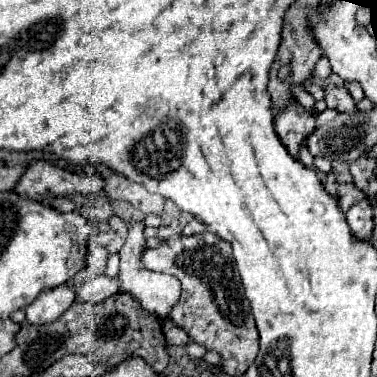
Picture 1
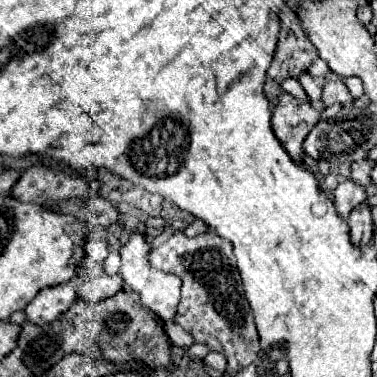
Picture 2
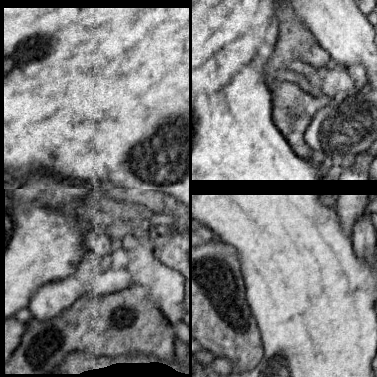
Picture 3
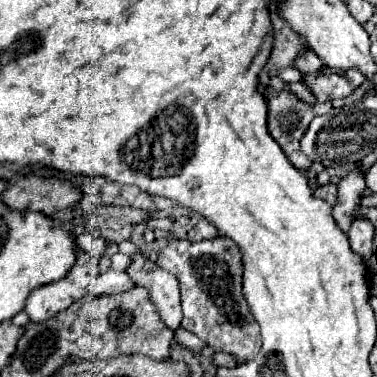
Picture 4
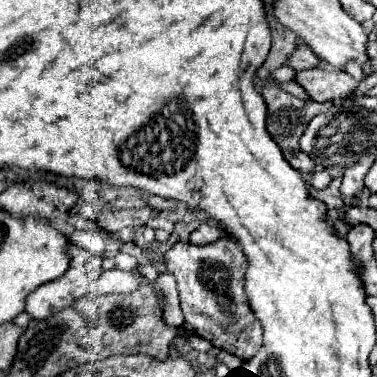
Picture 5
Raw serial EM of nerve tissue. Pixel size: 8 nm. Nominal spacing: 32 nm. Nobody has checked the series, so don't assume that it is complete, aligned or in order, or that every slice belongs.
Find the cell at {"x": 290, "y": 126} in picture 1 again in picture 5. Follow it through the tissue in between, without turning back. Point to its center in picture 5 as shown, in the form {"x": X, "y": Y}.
{"x": 288, "y": 117}

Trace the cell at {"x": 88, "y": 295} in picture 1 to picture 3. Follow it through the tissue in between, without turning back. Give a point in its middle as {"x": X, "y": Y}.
{"x": 112, "y": 280}

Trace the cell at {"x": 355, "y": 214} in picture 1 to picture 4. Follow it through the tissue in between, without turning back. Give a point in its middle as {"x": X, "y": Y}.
{"x": 361, "y": 233}

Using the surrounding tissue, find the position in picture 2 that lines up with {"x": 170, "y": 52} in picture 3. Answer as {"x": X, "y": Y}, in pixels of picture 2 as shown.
{"x": 167, "y": 45}

